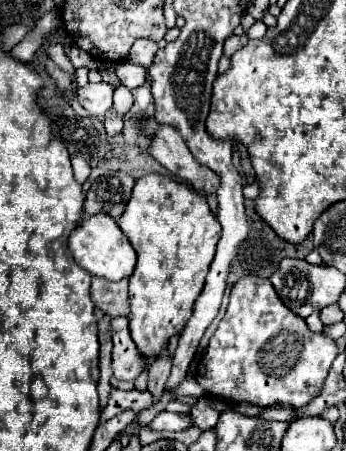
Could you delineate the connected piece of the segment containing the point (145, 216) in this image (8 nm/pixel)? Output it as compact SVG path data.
M150 173L136 181L118 227L138 255L136 271L130 277L130 335L138 353L152 361L168 345L170 337L184 331L216 253L220 225L204 195L164 175Z

